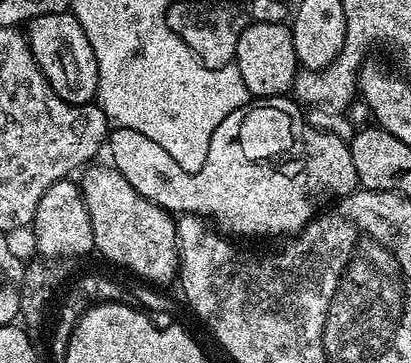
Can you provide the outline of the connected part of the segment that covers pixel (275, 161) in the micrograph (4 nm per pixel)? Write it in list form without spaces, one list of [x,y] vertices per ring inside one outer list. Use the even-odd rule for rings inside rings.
[[[265,101],[257,105],[261,107],[250,106],[244,114],[236,111],[223,117],[211,137],[207,161],[198,171],[179,169],[167,149],[126,127],[110,130],[107,152],[131,189],[167,212],[208,217],[233,237],[293,237],[322,208],[359,187],[348,142],[306,122],[302,108],[293,103],[272,107],[272,102]]]

